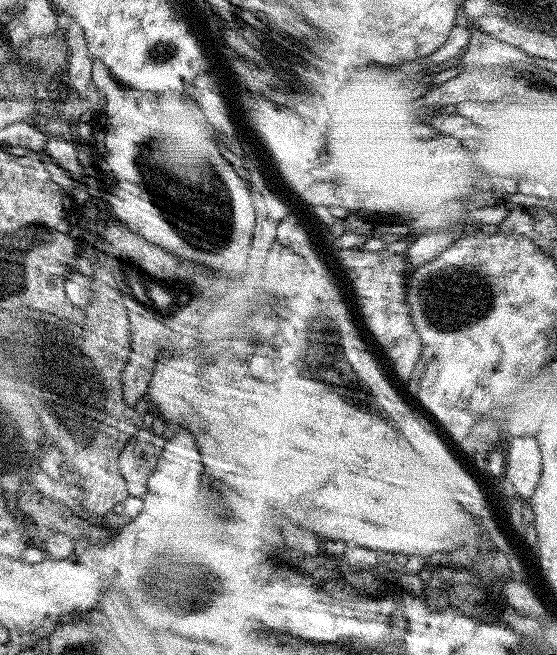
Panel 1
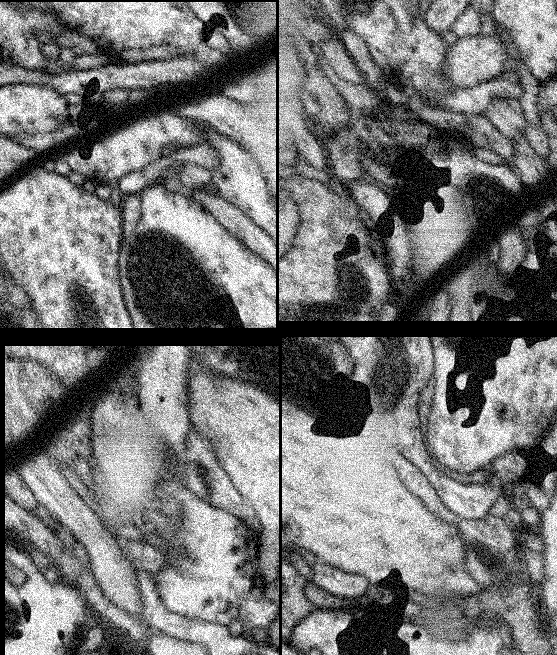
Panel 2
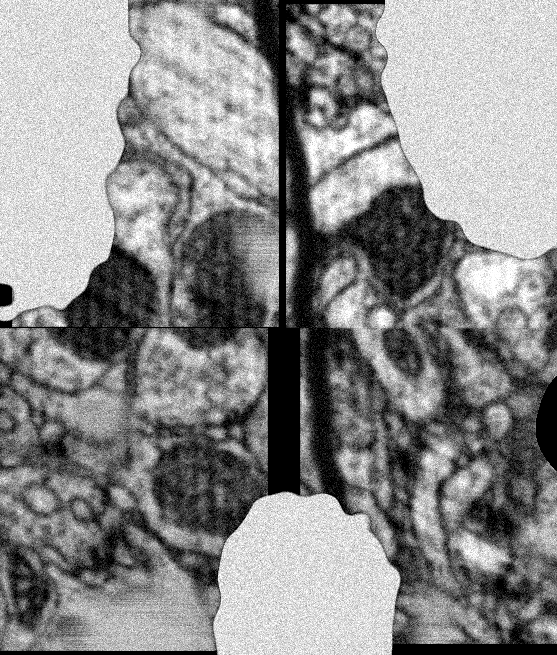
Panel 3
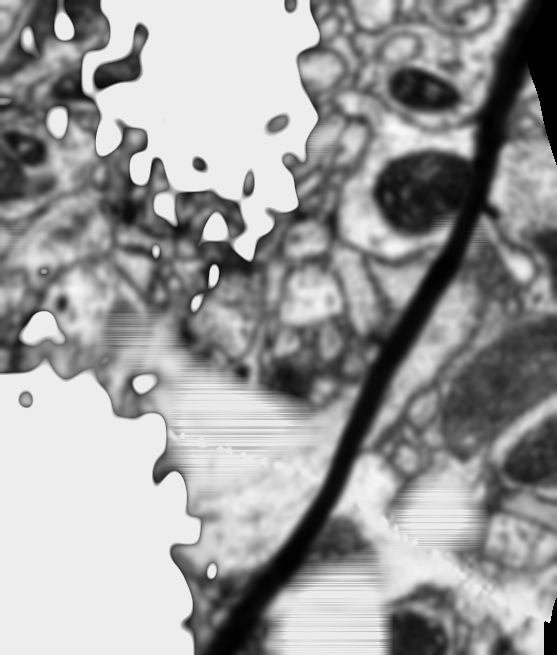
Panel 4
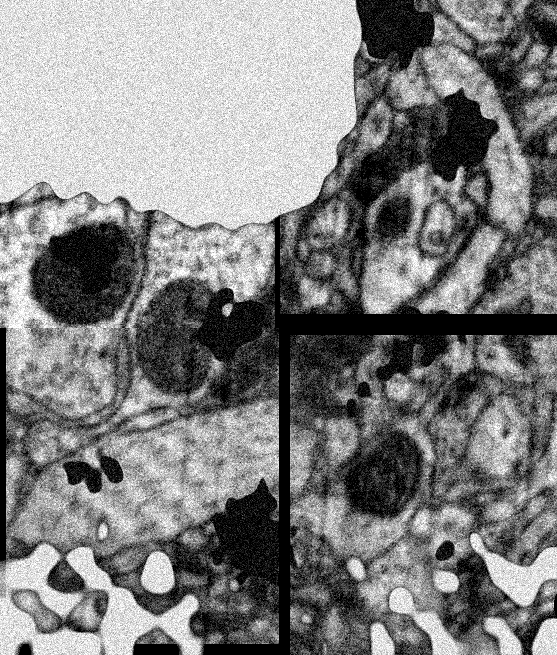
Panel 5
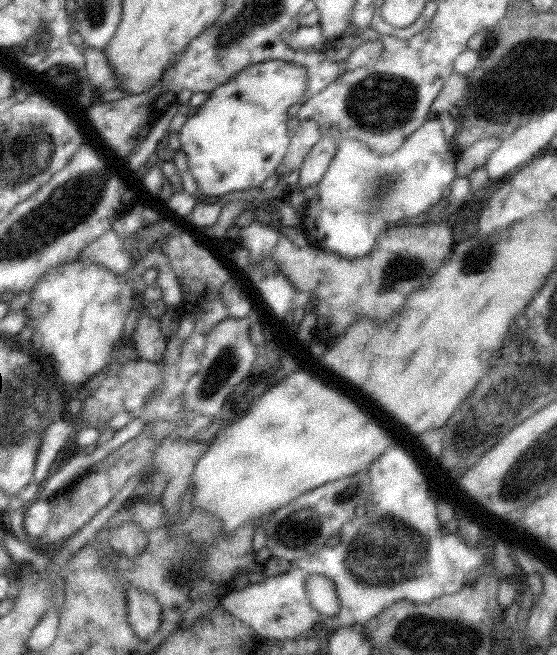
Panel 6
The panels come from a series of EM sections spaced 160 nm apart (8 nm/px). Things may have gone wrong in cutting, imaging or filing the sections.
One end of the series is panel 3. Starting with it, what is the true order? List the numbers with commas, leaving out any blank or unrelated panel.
3, 5, 2, 1, 4, 6

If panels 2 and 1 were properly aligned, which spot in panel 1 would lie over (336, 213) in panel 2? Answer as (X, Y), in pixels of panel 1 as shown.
(40, 182)

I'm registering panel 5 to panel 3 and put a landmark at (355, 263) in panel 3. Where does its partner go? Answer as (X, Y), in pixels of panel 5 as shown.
(349, 436)

